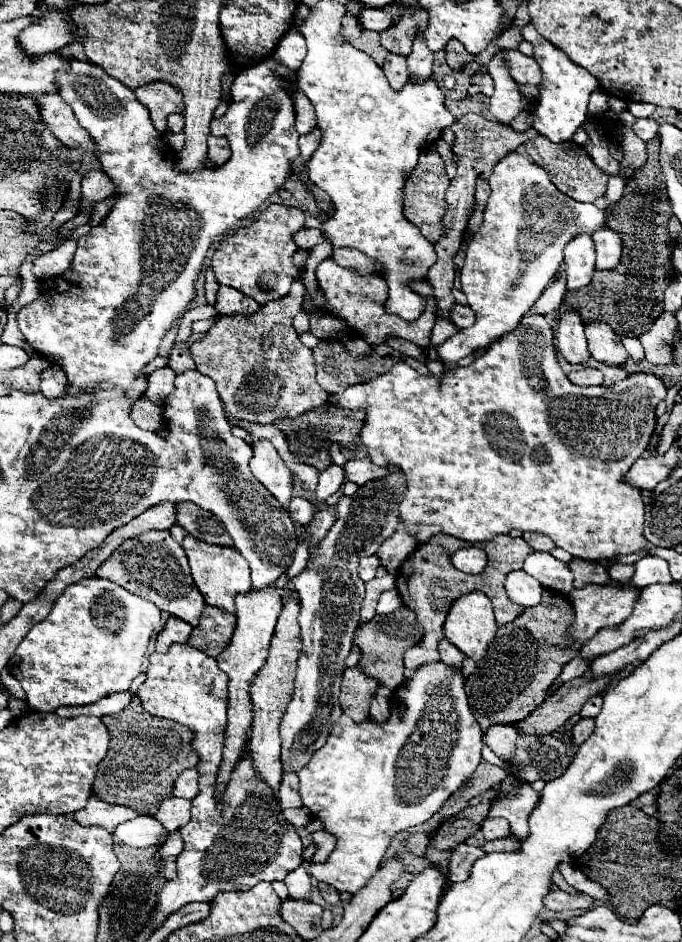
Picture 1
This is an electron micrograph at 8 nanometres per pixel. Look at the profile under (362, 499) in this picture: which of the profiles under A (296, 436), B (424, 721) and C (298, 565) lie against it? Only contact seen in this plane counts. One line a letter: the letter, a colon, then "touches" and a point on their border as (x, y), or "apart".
A: apart
B: touches (322, 746)
C: touches (302, 570)

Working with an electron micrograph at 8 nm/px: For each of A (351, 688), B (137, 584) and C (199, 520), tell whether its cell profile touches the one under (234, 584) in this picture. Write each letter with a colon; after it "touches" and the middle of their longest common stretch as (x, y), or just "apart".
A: apart
B: touches (191, 575)
C: touches (208, 542)

